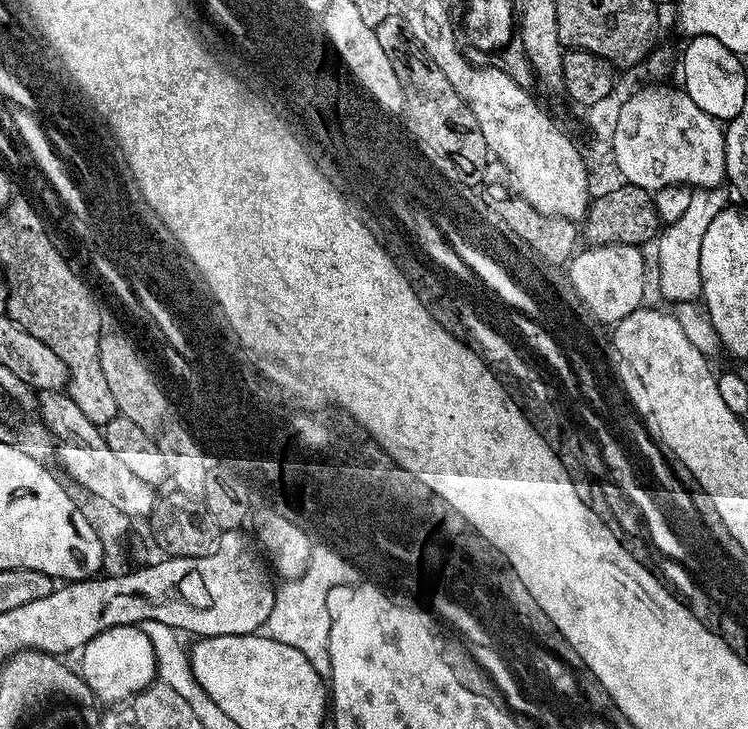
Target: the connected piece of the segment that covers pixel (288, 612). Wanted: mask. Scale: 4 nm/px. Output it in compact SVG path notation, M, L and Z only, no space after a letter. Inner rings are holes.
M317 555L309 562L304 576L296 580L285 580L277 587L274 598L274 610L270 610L270 618L266 625L267 635L282 642L286 646L294 646L294 650L302 650L306 658L325 678L331 677L330 666L330 614L326 606L326 598L336 584L345 583L352 572L353 565L343 556Z

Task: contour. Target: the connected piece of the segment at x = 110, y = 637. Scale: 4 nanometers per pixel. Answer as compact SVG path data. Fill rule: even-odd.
M135 624L102 630L102 634L84 645L79 656L78 671L84 677L86 686L90 686L93 697L99 703L101 700L108 704L104 706L116 706L131 700L157 679L154 646L150 638L146 638L143 627Z

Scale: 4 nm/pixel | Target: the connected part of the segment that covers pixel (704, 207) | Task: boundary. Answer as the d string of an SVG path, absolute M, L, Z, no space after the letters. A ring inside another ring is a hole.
M727 187L697 188L693 191L690 206L684 211L682 218L667 225L655 241L656 264L660 267L660 292L668 300L696 300L701 299L702 270L702 238L706 229L722 210L729 207Z

